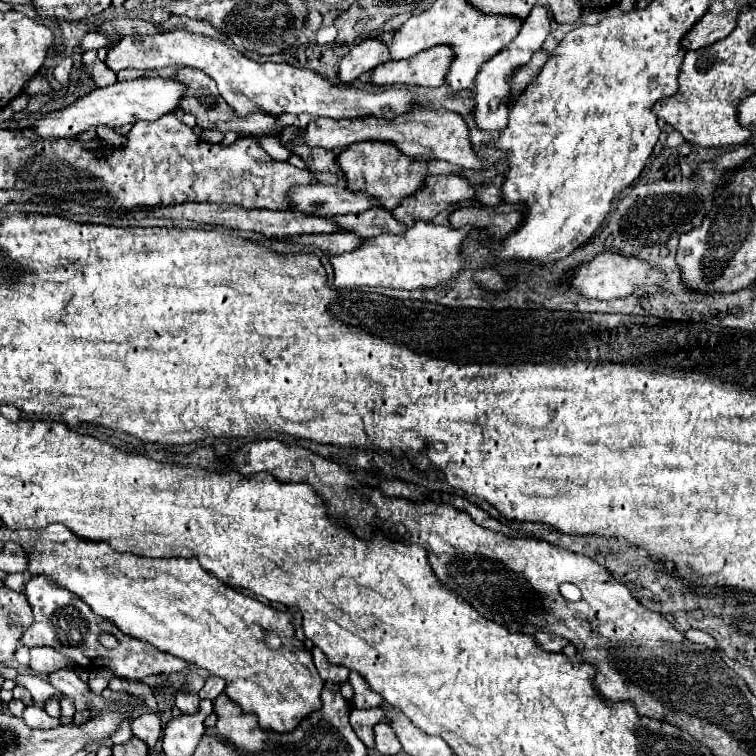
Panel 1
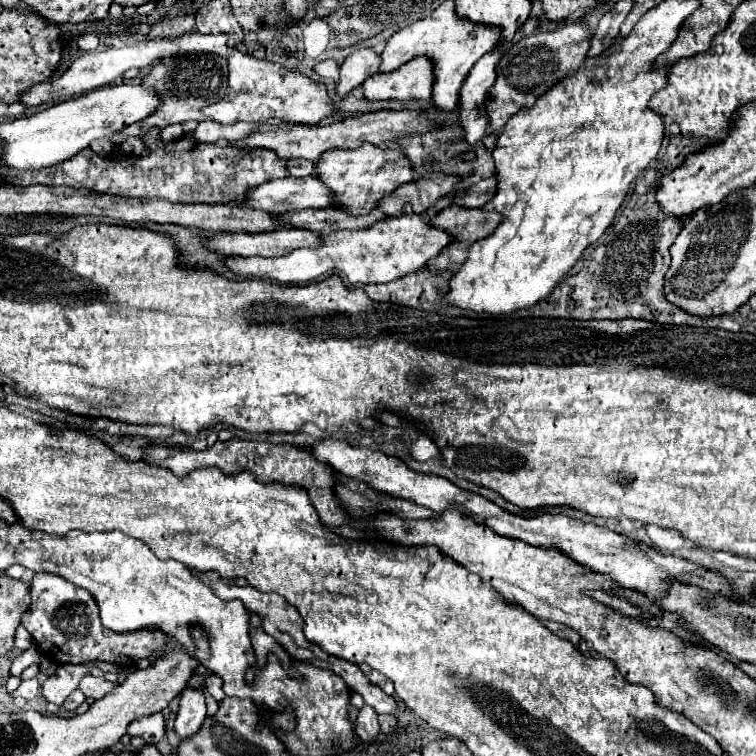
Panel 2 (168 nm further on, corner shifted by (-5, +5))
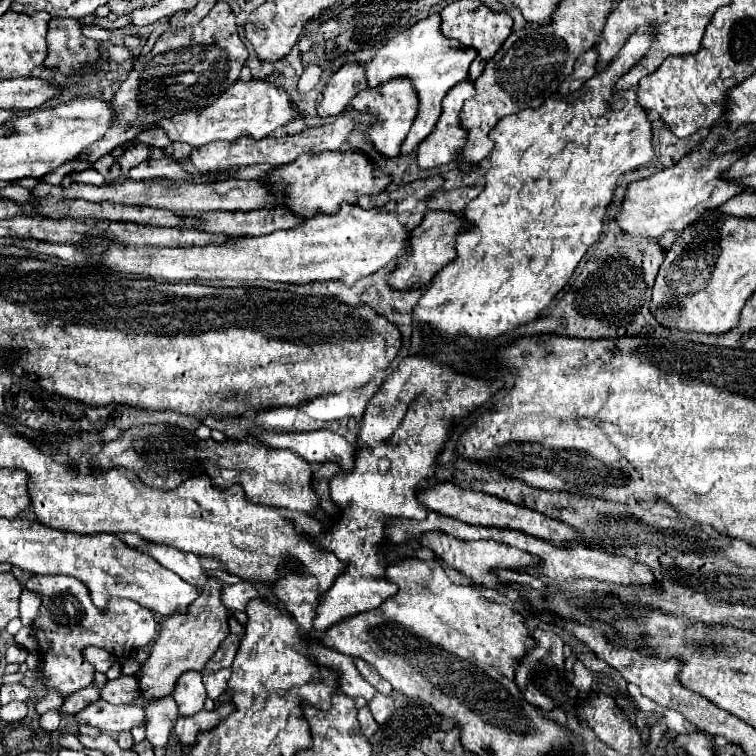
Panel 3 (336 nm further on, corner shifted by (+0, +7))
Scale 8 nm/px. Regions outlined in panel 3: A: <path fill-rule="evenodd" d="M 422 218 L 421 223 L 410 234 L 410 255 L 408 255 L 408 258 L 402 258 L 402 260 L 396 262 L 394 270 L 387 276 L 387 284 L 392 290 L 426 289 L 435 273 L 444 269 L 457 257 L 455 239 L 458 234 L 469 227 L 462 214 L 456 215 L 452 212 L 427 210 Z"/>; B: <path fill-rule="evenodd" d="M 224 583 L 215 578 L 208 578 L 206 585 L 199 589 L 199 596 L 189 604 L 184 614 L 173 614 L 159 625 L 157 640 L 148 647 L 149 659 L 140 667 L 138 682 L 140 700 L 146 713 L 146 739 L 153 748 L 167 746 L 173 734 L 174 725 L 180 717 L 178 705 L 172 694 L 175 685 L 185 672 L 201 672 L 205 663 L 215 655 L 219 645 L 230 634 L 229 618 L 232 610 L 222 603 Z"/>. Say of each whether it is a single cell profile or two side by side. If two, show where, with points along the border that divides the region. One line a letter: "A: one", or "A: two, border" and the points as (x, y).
A: one
B: two, border (171, 696), (165, 695), (143, 703)

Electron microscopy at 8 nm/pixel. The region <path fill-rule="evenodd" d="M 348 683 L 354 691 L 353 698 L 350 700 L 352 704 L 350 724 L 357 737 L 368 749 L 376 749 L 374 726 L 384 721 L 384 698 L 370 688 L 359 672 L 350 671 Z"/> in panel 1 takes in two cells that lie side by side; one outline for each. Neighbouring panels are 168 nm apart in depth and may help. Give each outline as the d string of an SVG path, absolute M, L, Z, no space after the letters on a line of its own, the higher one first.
M350 671L348 683L354 691L353 698L350 700L352 707L371 709L385 706L384 698L381 697L381 694L374 692L359 672Z
M352 707L350 724L357 737L368 749L376 749L374 741L374 726L384 721L384 708L359 709Z

